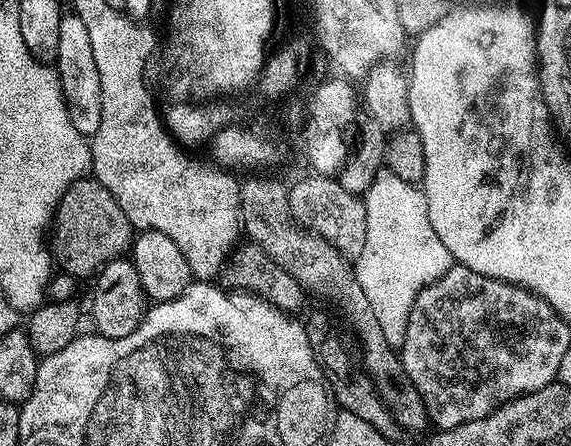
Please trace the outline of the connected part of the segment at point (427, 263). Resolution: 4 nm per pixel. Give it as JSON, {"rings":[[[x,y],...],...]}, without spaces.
{"rings":[[[382,168],[363,195],[367,208],[366,243],[354,261],[356,279],[383,327],[387,342],[400,349],[415,296],[453,265],[450,253],[431,228],[424,191]]]}

